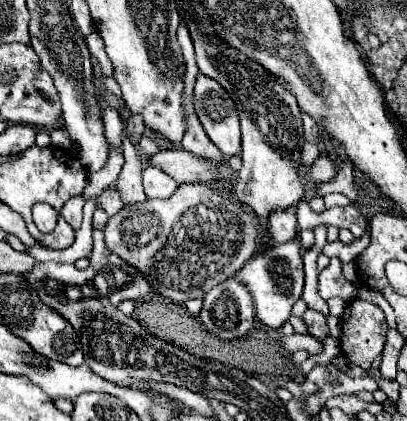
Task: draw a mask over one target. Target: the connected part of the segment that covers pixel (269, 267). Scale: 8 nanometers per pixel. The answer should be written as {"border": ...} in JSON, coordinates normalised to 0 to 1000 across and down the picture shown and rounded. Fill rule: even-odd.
{"border":[[[737,558],[703,572],[698,582],[678,577],[678,582],[663,582],[658,591],[634,596],[614,620],[604,620],[604,629],[585,648],[575,648],[575,663],[609,682],[609,691],[624,710],[629,753],[668,781],[693,777],[698,762],[713,753],[717,724],[727,720],[727,710],[737,705],[742,682],[747,682]]]}

